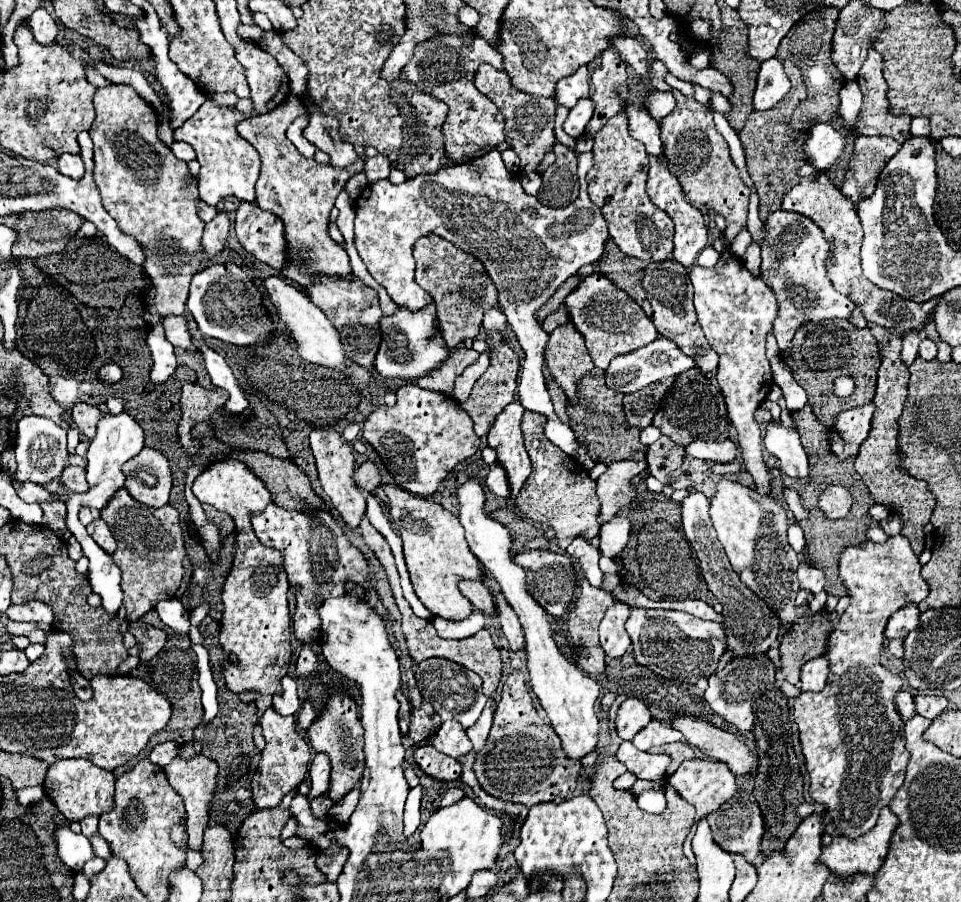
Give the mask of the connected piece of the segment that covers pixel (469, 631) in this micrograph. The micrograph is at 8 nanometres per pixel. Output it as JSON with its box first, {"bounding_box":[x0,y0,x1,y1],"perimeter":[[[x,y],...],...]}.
{"bounding_box":[433,611,485,639],"perimeter":[[[475,611],[471,617],[467,617],[463,621],[445,621],[441,617],[435,617],[433,625],[435,625],[439,637],[467,639],[485,627],[485,615],[481,611]]]}

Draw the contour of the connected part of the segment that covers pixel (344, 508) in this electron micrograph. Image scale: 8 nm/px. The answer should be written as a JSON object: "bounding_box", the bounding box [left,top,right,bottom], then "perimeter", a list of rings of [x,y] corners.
{"bounding_box":[309,427,365,529],"perimeter":[[[319,427],[311,431],[309,437],[309,445],[315,457],[315,465],[317,465],[317,473],[319,473],[319,483],[323,487],[323,491],[329,495],[333,507],[341,513],[343,521],[355,529],[365,513],[365,495],[361,493],[361,489],[355,483],[355,455],[353,455],[353,447],[343,439],[341,433],[337,433],[333,427]]]}

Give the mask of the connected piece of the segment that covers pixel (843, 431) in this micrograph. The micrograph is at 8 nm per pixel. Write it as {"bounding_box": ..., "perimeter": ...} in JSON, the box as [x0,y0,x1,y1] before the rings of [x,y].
{"bounding_box":[829,403,875,459],"perimeter":[[[867,403],[849,411],[841,411],[841,415],[837,415],[837,423],[829,433],[831,449],[837,457],[845,459],[849,455],[857,455],[859,445],[867,439],[873,413],[875,405]]]}

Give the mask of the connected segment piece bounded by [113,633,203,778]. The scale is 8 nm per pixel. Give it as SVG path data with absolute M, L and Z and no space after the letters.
M173 633L169 637L169 641L165 643L165 649L159 653L159 659L153 661L151 671L141 671L137 673L139 677L143 677L147 683L151 683L157 691L165 693L165 697L169 697L173 701L173 717L169 719L169 725L165 725L165 729L153 737L153 741L149 743L149 747L145 747L141 753L129 763L118 767L113 771L116 778L120 777L123 772L130 770L133 766L143 759L148 759L150 752L155 745L165 743L165 741L175 741L177 745L185 745L191 737L193 737L193 729L203 721L203 705L201 705L201 689L197 683L197 655L191 649L191 643L187 637L181 637L177 633Z

